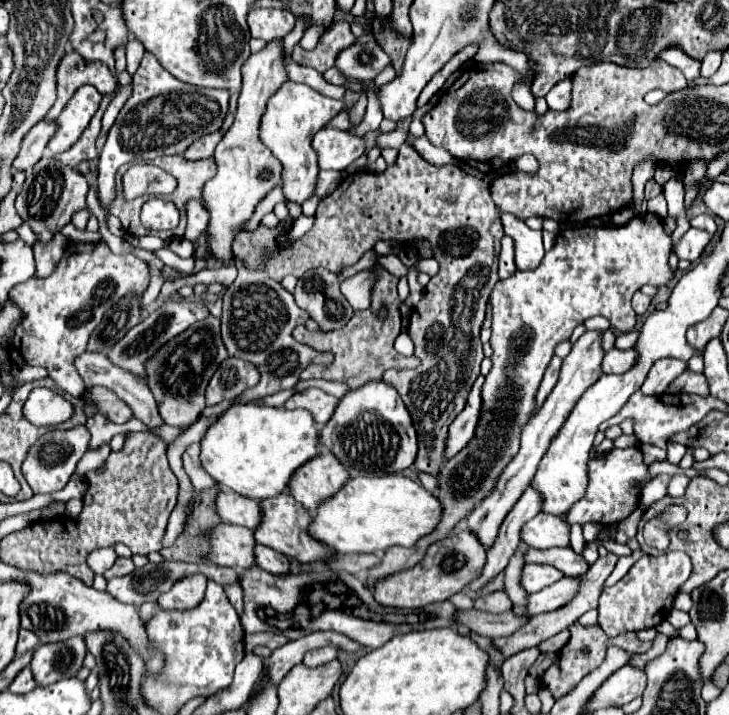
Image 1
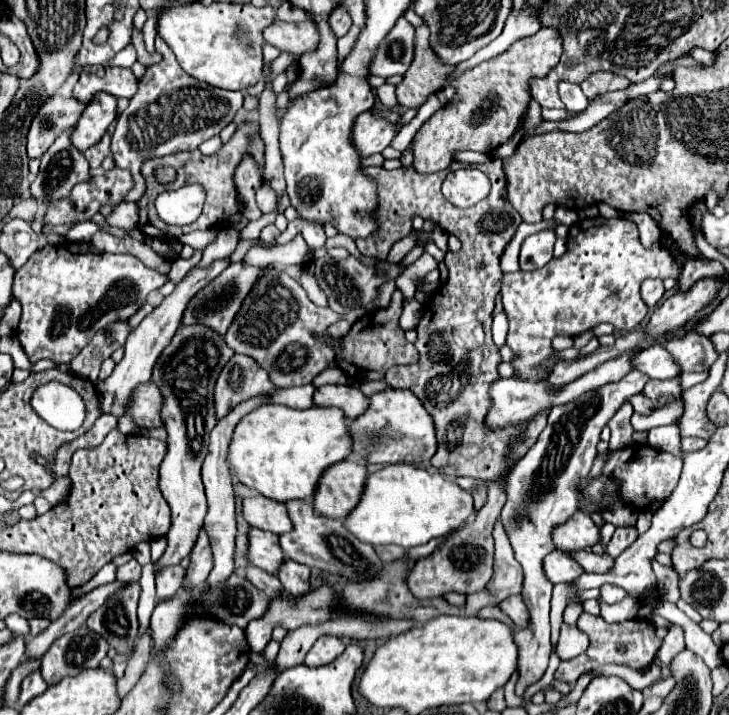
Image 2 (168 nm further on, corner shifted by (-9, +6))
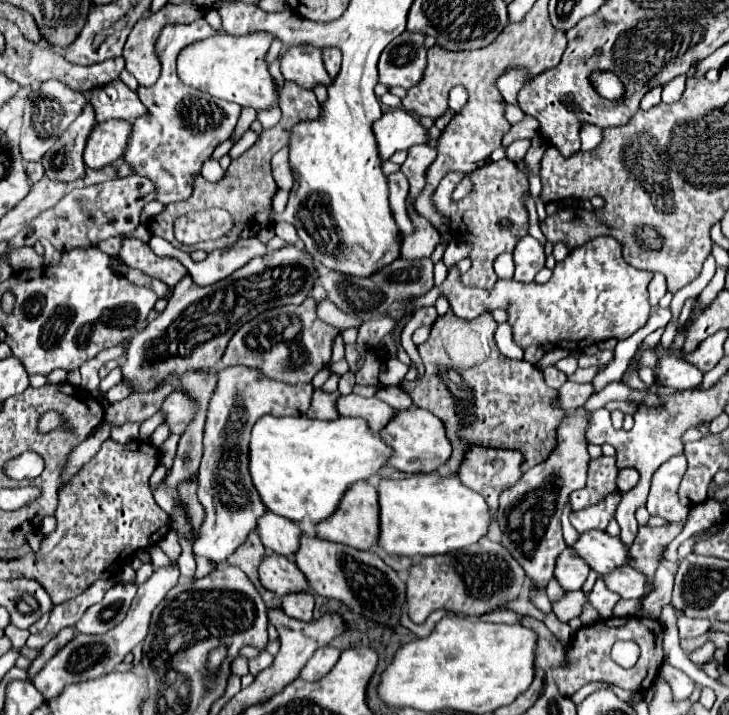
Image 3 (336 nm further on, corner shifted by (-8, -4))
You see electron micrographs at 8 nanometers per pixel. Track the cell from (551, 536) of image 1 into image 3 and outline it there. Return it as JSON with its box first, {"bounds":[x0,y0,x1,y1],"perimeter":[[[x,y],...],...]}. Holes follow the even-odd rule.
{"bounds":[570,530,628,574],"perimeter":[[[602,530],[582,532],[570,548],[598,574],[606,574],[628,562],[628,548],[618,538],[612,538]]]}

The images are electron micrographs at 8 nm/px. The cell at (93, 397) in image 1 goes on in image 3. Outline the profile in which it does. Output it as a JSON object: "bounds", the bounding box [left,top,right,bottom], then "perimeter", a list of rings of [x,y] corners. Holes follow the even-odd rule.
{"bounds":[160,390,198,435],"perimeter":[[[174,390],[166,396],[166,400],[160,406],[160,412],[164,412],[164,424],[168,424],[172,434],[181,435],[198,411],[198,404],[194,404],[184,392]]]}

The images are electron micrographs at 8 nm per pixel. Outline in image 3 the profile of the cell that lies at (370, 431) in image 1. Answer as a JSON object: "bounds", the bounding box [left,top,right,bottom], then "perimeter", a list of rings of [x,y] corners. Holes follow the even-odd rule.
{"bounds":[380,406,452,474],"perimeter":[[[412,406],[408,410],[398,410],[394,414],[394,420],[390,420],[390,424],[386,424],[386,428],[382,428],[380,440],[384,440],[384,444],[388,444],[394,450],[390,460],[386,462],[386,466],[392,466],[406,474],[434,472],[448,460],[448,456],[452,452],[452,446],[444,434],[444,424],[440,422],[440,418],[436,418],[432,412],[420,410],[416,406]]]}

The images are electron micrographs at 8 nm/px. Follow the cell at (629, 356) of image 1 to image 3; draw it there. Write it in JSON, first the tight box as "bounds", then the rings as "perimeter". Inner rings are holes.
{"bounds":[654,356,702,390],"perimeter":[[[670,356],[658,360],[658,364],[654,366],[654,374],[660,386],[676,388],[676,390],[688,390],[702,382],[702,372],[698,368],[686,364],[680,358],[670,358]]]}

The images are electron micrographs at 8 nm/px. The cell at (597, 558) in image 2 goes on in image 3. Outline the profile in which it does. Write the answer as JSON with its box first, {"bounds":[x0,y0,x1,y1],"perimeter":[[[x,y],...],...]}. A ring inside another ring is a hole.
{"bounds":[602,566,652,598],"perimeter":[[[630,566],[616,568],[614,572],[602,576],[602,580],[606,588],[620,594],[622,598],[640,598],[652,590],[652,584],[646,584],[646,578]]]}

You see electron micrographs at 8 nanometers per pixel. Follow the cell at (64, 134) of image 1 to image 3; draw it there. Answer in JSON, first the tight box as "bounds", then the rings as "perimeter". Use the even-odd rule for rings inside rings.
{"bounds":[84,120,130,168],"perimeter":[[[106,120],[94,126],[84,150],[84,164],[90,168],[102,168],[122,158],[130,124],[126,120]]]}

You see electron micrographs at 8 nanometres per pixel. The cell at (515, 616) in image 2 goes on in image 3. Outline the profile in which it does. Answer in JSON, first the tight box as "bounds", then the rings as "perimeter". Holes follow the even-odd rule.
{"bounds":[520,616,564,670],"perimeter":[[[522,616],[520,618],[520,624],[534,630],[536,636],[538,636],[538,652],[536,652],[536,664],[538,668],[542,670],[548,670],[548,668],[554,668],[554,666],[560,666],[564,662],[564,646],[550,634],[550,630],[546,628],[544,622],[532,618],[532,616]]]}

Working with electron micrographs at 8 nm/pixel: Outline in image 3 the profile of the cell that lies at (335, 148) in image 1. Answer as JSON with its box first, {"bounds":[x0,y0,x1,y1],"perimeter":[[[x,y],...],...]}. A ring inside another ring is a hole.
{"bounds":[372,108,428,160],"perimeter":[[[402,108],[384,112],[382,118],[374,122],[372,130],[382,160],[388,160],[398,150],[408,150],[412,144],[424,144],[428,138],[418,118]]]}

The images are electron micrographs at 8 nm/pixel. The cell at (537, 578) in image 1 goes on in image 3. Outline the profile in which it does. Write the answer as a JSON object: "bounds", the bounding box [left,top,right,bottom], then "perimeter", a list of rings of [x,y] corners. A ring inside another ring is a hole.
{"bounds":[554,548,590,592],"perimeter":[[[566,548],[562,556],[558,556],[556,560],[554,578],[566,592],[574,592],[574,590],[582,590],[588,572],[590,566],[586,566],[586,562],[580,556],[576,556],[570,548]]]}

